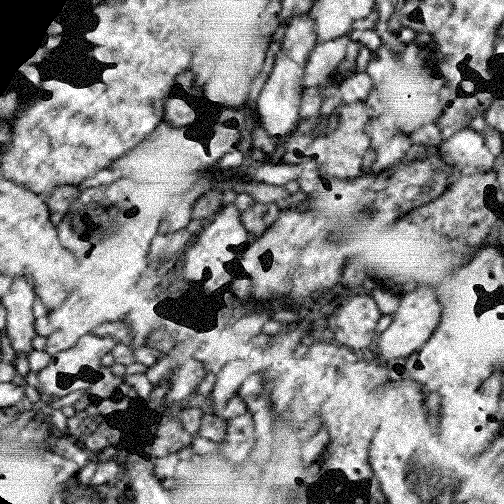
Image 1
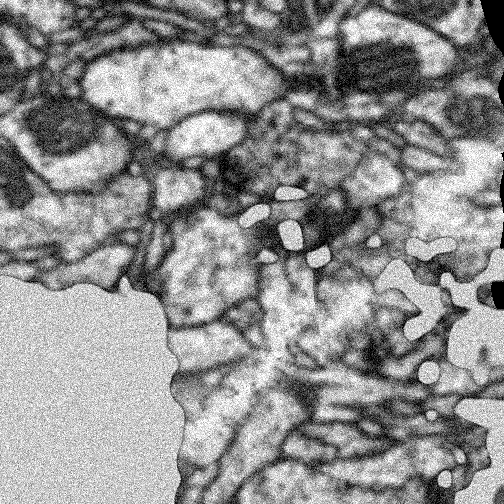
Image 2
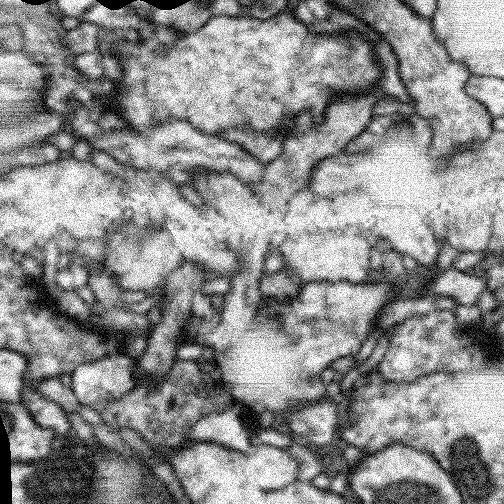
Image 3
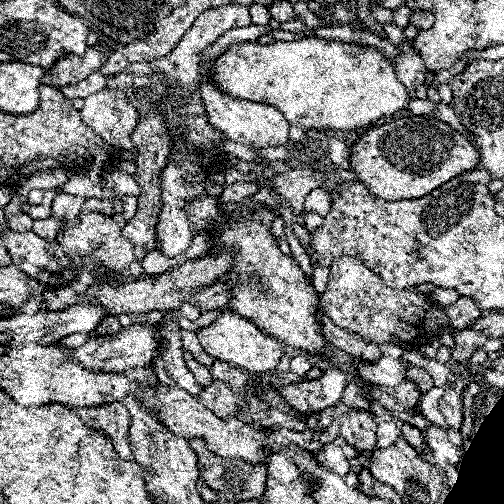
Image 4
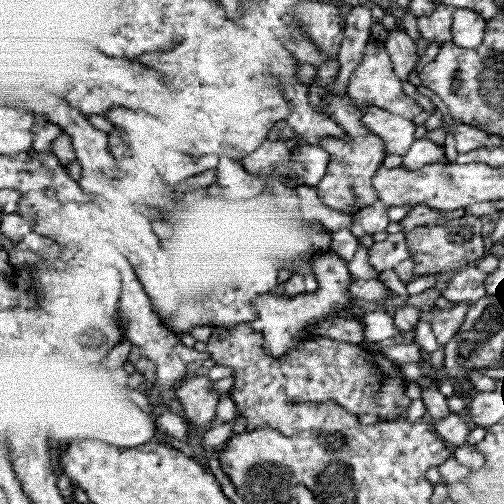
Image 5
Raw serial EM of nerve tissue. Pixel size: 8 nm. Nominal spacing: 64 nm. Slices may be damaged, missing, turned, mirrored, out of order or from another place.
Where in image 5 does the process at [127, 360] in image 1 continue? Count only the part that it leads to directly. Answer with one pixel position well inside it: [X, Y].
[372, 219]

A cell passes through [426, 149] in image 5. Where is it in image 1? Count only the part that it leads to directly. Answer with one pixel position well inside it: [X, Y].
[63, 339]

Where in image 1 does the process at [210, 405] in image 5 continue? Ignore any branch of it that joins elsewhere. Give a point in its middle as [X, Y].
[353, 324]

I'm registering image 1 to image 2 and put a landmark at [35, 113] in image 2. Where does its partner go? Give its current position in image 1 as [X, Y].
[436, 503]

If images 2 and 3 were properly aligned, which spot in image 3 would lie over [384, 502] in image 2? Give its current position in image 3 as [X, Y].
[185, 112]

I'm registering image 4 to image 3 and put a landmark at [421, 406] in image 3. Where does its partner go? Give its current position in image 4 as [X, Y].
[381, 243]

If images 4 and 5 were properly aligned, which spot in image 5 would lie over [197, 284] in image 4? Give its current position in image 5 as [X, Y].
[154, 255]

